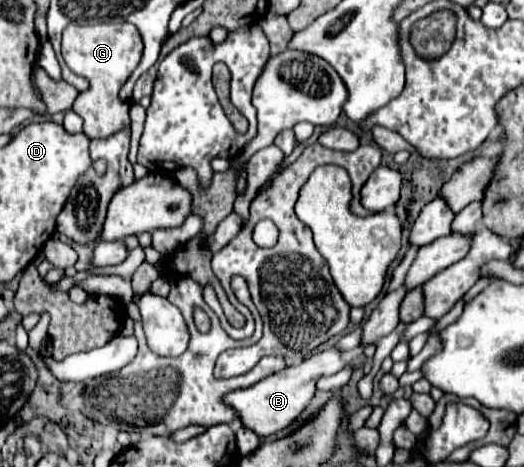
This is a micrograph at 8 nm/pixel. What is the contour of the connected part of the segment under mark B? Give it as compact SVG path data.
M332 347L328 351L304 359L296 367L286 367L286 371L280 371L278 375L270 375L270 379L262 379L262 383L256 383L254 387L226 395L226 403L230 403L238 411L238 417L246 429L252 429L258 437L268 437L290 425L302 413L306 403L312 399L316 391L316 381L320 377L334 375L344 367L346 361L342 359L342 351Z

